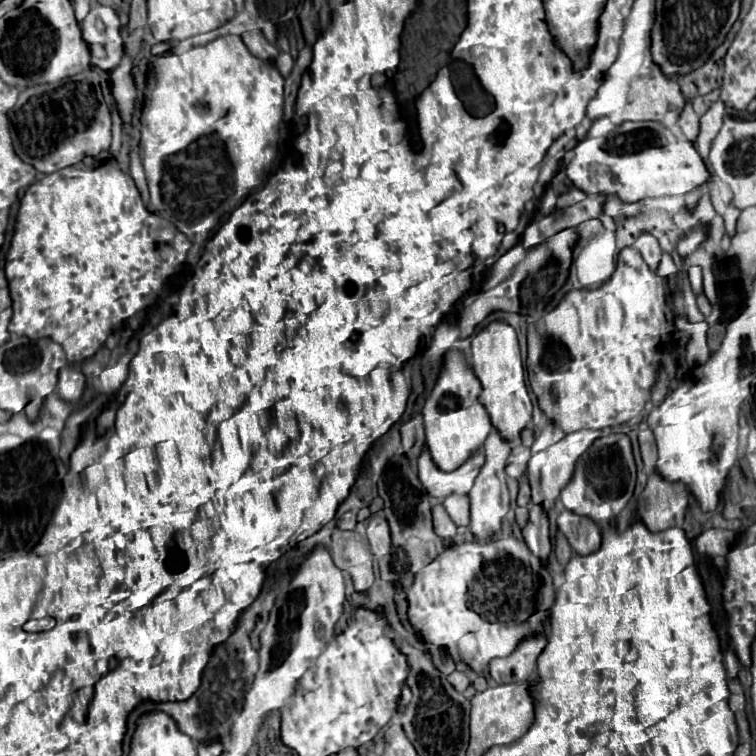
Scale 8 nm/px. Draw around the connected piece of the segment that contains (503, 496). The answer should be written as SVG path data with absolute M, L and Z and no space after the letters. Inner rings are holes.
M493 430L489 434L489 438L485 440L485 456L487 462L481 468L479 476L475 478L475 484L469 492L469 500L471 500L471 524L469 530L475 534L477 540L485 540L485 538L493 538L493 534L501 532L501 524L503 524L503 516L509 512L509 490L505 484L505 462L507 456L511 452L511 444L505 442L497 430Z

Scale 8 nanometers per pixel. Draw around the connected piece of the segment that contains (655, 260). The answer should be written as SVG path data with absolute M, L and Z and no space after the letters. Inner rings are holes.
M641 234L641 236L635 240L633 246L641 252L643 260L647 262L647 266L655 272L657 266L659 266L659 262L661 262L661 248L659 248L659 242L657 242L651 234Z

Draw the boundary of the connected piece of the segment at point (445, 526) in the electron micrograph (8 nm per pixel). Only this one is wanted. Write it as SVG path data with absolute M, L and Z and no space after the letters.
M441 504L433 506L433 522L435 522L435 534L447 542L455 540L455 532L457 526L453 524L453 520L449 518L449 514L445 512L445 508Z

